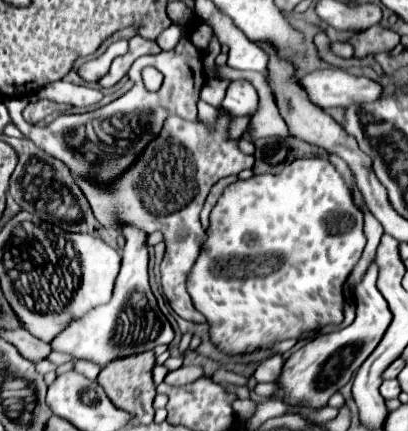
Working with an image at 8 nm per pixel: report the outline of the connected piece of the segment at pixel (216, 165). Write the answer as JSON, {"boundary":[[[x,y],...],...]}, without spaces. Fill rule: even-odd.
{"boundary":[[[219,108],[219,116],[217,120],[211,124],[211,126],[205,126],[201,120],[195,120],[195,122],[189,122],[189,120],[183,120],[183,118],[173,118],[169,116],[161,128],[161,134],[151,140],[147,144],[147,148],[137,156],[137,160],[123,172],[119,174],[115,180],[111,182],[95,182],[85,178],[85,176],[79,176],[75,174],[73,180],[77,182],[77,186],[83,190],[85,198],[89,200],[91,208],[93,208],[93,214],[95,218],[107,228],[107,230],[119,230],[123,226],[135,226],[139,230],[143,230],[145,234],[151,234],[151,232],[161,232],[163,234],[163,240],[165,240],[165,256],[163,256],[163,262],[161,262],[161,286],[163,286],[163,292],[171,304],[171,308],[185,320],[191,320],[195,324],[205,324],[205,316],[199,314],[195,308],[193,308],[193,302],[187,294],[187,278],[189,278],[189,272],[207,240],[207,232],[203,230],[201,226],[201,220],[199,220],[199,214],[203,210],[203,204],[205,204],[205,198],[209,194],[209,190],[213,188],[213,184],[217,180],[221,180],[223,176],[229,176],[229,174],[239,174],[241,170],[247,170],[247,168],[253,168],[253,162],[255,158],[253,156],[247,156],[239,150],[239,140],[231,140],[229,138],[229,126],[231,126],[231,118]]]}

